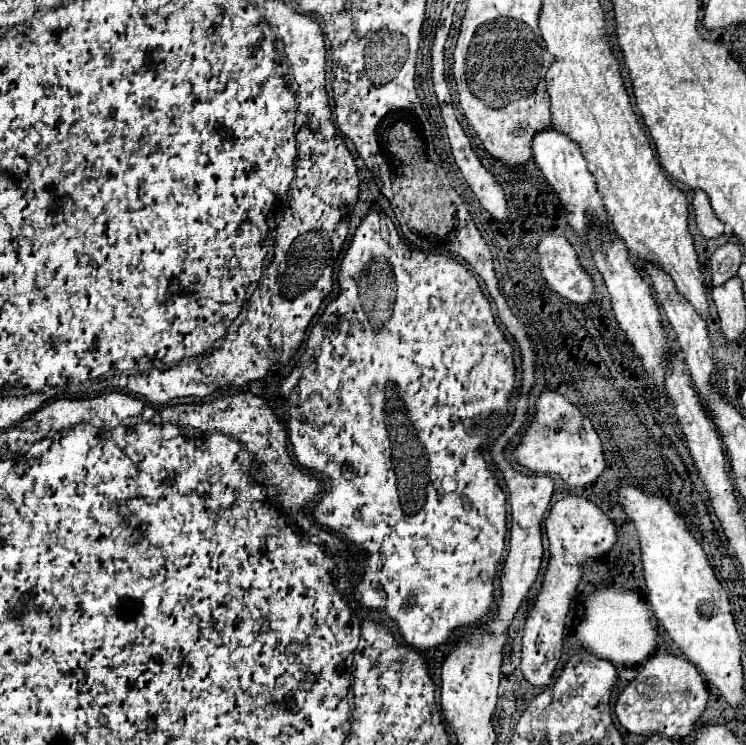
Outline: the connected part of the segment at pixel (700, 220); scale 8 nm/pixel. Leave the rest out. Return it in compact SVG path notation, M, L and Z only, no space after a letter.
M701 190L695 192L693 210L695 210L695 216L697 216L697 226L699 226L699 230L705 238L719 238L723 234L723 222L717 220L705 192L701 192Z

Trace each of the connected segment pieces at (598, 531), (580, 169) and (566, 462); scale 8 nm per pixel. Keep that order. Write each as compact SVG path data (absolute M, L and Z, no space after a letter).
M565 496L555 502L545 520L547 536L549 536L549 552L551 560L545 572L543 588L535 600L535 606L529 612L523 634L521 648L521 670L525 678L535 686L547 686L551 682L551 674L559 664L561 656L561 640L563 640L563 622L569 607L576 596L576 588L582 577L582 566L588 558L602 558L611 546L617 542L617 526L615 522L591 500L581 496Z
M557 128L539 130L533 138L533 156L535 156L535 162L543 170L543 176L547 178L547 182L557 192L557 196L559 196L565 212L567 212L569 226L579 236L587 236L587 232L589 232L591 220L587 218L587 214L591 214L591 218L597 218L599 224L605 224L605 226L609 226L609 230L613 230L611 220L603 208L601 194L595 188L595 178L587 170L587 162L581 154L581 148L577 148L577 144L573 140L569 140L567 134L561 134L561 130L557 130Z
M543 392L539 396L539 400L535 404L535 420L529 424L525 436L521 438L521 444L515 448L515 460L521 466L535 470L535 472L555 472L569 486L591 484L605 470L605 456L603 456L603 446L601 446L601 438L599 438L597 430L593 428L591 420L559 392Z

